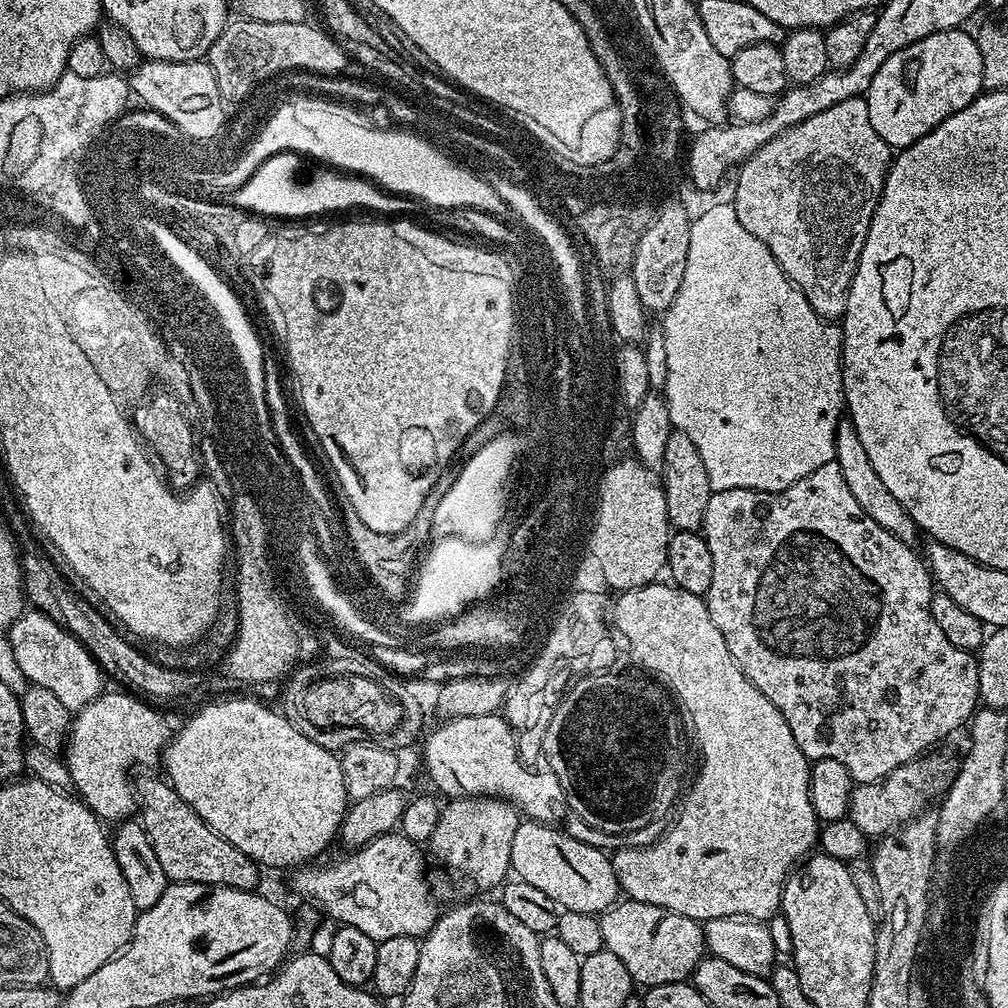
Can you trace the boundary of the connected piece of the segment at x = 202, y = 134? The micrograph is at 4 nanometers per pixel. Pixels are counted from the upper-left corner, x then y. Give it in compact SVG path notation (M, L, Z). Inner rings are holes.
M145 59L136 67L136 71L131 73L130 88L136 96L141 100L145 109L162 114L174 126L178 126L180 132L186 130L194 130L194 135L198 139L209 137L212 133L222 129L224 126L224 107L226 101L218 90L218 78L214 78L214 70L208 64L207 59L199 60L175 60L174 62L166 62L165 60Z

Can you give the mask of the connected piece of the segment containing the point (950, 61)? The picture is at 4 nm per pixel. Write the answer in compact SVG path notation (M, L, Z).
M951 28L948 32L935 32L924 40L914 42L886 58L870 82L866 99L870 110L870 122L874 130L893 150L909 148L918 138L930 134L930 130L939 128L950 114L963 112L974 98L985 91L982 50L976 45L976 36L960 28Z

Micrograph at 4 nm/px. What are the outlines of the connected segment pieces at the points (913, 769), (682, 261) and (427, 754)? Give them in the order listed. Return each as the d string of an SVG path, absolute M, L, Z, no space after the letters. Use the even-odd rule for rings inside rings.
M924 754L909 764L898 766L898 770L890 773L885 780L876 780L873 784L856 784L848 799L847 819L852 820L858 830L868 838L886 836L916 819L921 815L925 807L923 804L927 800L947 793L958 769L956 760L943 760L940 756L932 755Z
M668 198L660 204L660 212L654 216L651 231L635 241L632 253L630 275L634 278L638 298L646 298L646 310L652 314L668 311L686 274L686 254L690 254L692 220L687 210L676 200L678 199Z
M503 715L445 719L440 723L444 724L438 725L432 733L429 731L428 741L427 736L423 741L424 768L437 788L435 791L445 792L445 797L494 796L497 800L507 800L509 804L515 804L527 819L537 820L539 824L562 826L568 835L578 838L578 842L605 850L644 848L664 833L664 820L655 820L642 826L642 830L625 832L623 836L611 836L582 822L582 818L570 810L566 794L552 771L531 772L520 761L520 752L516 749L517 733Z

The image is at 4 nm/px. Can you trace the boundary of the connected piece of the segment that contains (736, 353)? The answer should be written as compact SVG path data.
M731 203L716 204L708 208L704 213L699 213L696 218L700 223L700 234L694 234L694 264L690 264L692 270L696 270L700 276L696 276L696 282L700 282L702 288L702 304L698 322L690 328L680 330L664 330L666 338L666 386L662 393L667 400L670 422L675 431L686 434L694 446L702 448L702 444L746 444L746 456L756 456L766 464L770 464L768 480L758 482L758 492L781 492L794 482L806 478L806 474L814 474L818 466L826 466L836 459L836 431L840 421L846 412L844 403L844 383L842 382L842 366L844 365L844 334L839 323L822 319L810 306L810 302L789 280L788 276L778 266L774 254L742 226L736 217L736 209Z

